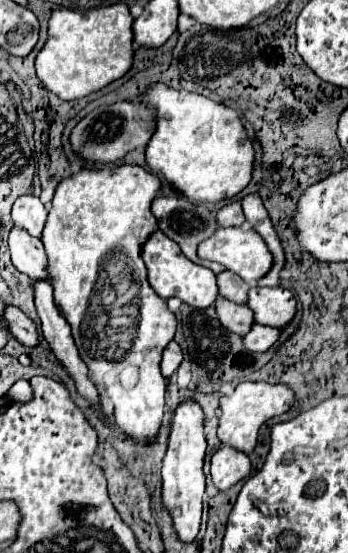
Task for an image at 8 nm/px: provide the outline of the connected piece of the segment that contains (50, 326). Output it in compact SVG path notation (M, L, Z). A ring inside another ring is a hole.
M45 280L35 282L35 306L37 306L39 318L41 318L43 336L49 342L49 346L53 348L55 356L59 358L59 362L65 366L65 370L73 376L73 380L77 384L77 390L87 400L99 402L97 386L87 376L87 366L79 358L77 346L73 342L73 336L71 336L71 328L65 322L65 318L61 316L59 308L55 306L55 302L53 302L53 288Z

